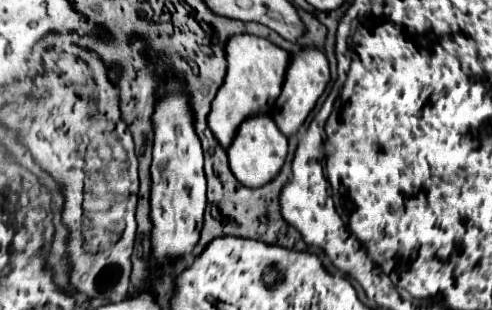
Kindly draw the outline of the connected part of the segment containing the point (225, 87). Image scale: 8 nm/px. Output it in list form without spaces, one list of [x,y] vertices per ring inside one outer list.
[[[236,35],[228,41],[226,59],[228,59],[226,79],[212,101],[212,111],[208,113],[208,127],[224,149],[232,145],[234,135],[242,121],[254,115],[264,115],[274,107],[274,101],[282,91],[286,69],[290,65],[290,53],[270,43],[268,39],[254,35]]]

